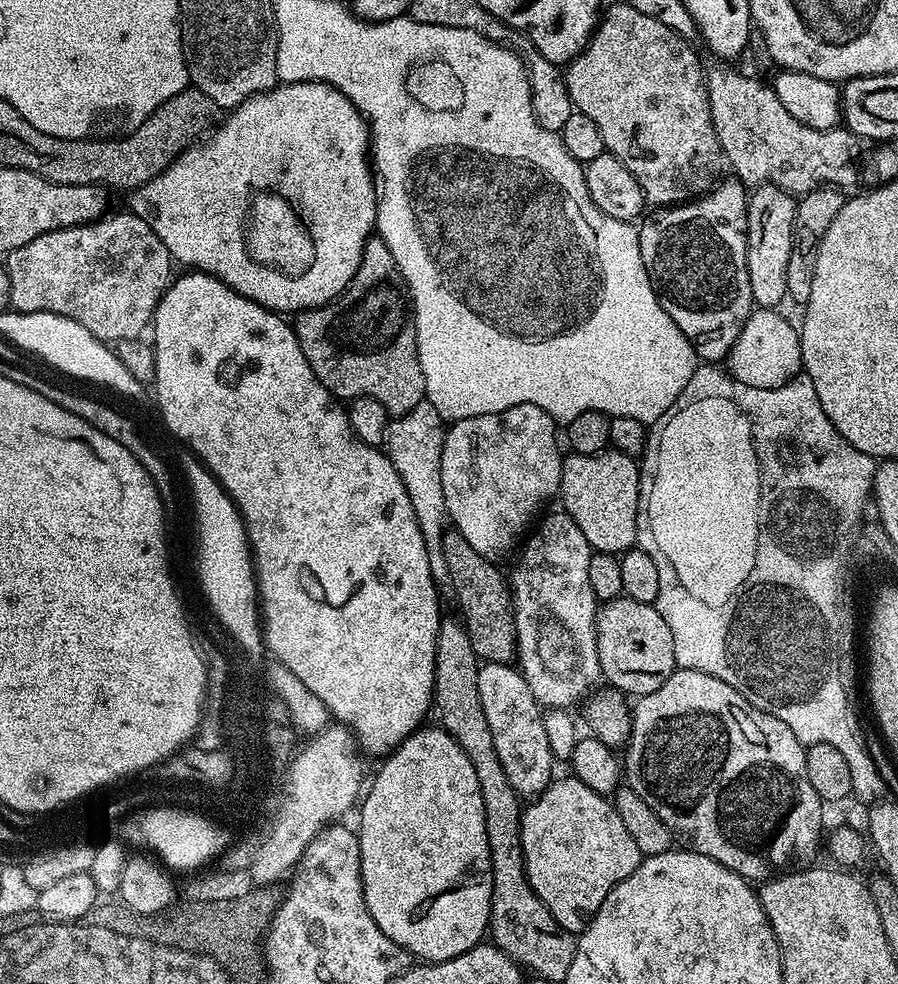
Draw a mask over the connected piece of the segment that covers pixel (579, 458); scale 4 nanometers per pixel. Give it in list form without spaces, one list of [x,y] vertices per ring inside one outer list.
[[[605,450],[593,456],[586,454],[565,455],[558,500],[564,503],[561,504],[563,511],[567,512],[570,518],[574,518],[574,522],[578,522],[578,530],[582,530],[582,534],[586,534],[586,542],[592,547],[593,552],[623,554],[628,549],[637,547],[640,464],[633,457],[615,450]]]

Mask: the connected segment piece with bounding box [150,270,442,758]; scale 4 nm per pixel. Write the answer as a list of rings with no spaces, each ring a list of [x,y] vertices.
[[[195,270],[183,274],[185,276],[177,275],[169,283],[150,325],[150,343],[156,352],[154,404],[159,407],[159,419],[168,416],[167,424],[182,433],[185,439],[192,440],[195,448],[200,448],[212,475],[219,480],[240,511],[252,549],[267,651],[276,655],[273,656],[275,663],[286,666],[290,674],[298,674],[303,684],[322,698],[329,717],[347,726],[365,753],[373,752],[377,758],[383,758],[393,748],[399,748],[411,732],[425,723],[424,715],[433,707],[436,687],[436,635],[442,619],[440,596],[436,593],[436,580],[432,577],[432,560],[428,557],[430,549],[423,540],[410,496],[389,453],[375,444],[362,442],[362,438],[354,434],[347,411],[338,403],[337,397],[328,392],[322,382],[318,382],[314,370],[310,370],[310,362],[306,362],[306,354],[302,354],[295,327],[289,321],[287,324],[281,313],[271,312],[269,308],[263,308],[258,302],[238,294],[216,276]]]

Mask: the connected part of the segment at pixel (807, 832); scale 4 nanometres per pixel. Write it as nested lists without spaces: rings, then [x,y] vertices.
[[[677,668],[670,674],[670,678],[666,678],[666,682],[662,682],[662,686],[658,686],[658,690],[654,690],[654,694],[646,694],[635,701],[632,708],[632,733],[624,754],[622,772],[626,777],[627,787],[633,788],[638,798],[642,798],[642,802],[646,802],[646,806],[650,806],[650,810],[654,810],[654,814],[658,814],[658,818],[666,822],[673,837],[680,839],[681,836],[688,843],[685,845],[691,851],[702,854],[706,858],[714,858],[714,862],[734,870],[734,874],[738,874],[746,881],[767,882],[777,874],[807,868],[815,861],[812,859],[815,858],[816,851],[819,848],[821,851],[822,833],[825,831],[825,805],[814,790],[814,786],[810,786],[810,778],[806,778],[805,745],[801,744],[798,738],[794,738],[794,730],[790,730],[786,722],[766,714],[763,708],[755,708],[753,704],[746,702],[743,694],[734,690],[732,684],[722,682],[710,674],[702,674],[698,670]]]

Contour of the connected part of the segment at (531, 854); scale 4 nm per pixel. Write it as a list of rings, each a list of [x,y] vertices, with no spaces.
[[[553,779],[550,785],[529,803],[533,804],[529,808],[527,805],[521,811],[520,833],[526,874],[534,894],[538,894],[542,902],[546,902],[550,914],[554,914],[557,922],[573,934],[579,934],[587,928],[589,914],[596,913],[604,905],[606,894],[610,894],[610,890],[618,882],[634,874],[642,857],[634,838],[630,838],[630,830],[626,830],[622,818],[618,818],[615,803],[590,790],[590,786],[586,786],[581,780],[567,779]]]

